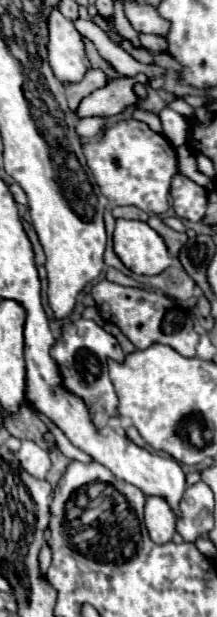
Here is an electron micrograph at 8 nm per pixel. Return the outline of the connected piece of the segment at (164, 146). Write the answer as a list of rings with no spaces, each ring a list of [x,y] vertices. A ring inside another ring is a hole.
[[[122,120],[106,128],[96,142],[82,144],[82,152],[96,178],[96,184],[112,208],[132,204],[154,214],[164,214],[168,210],[170,180],[178,168],[176,152],[162,134],[150,130],[144,122]],[[114,160],[118,160],[118,164]]]

